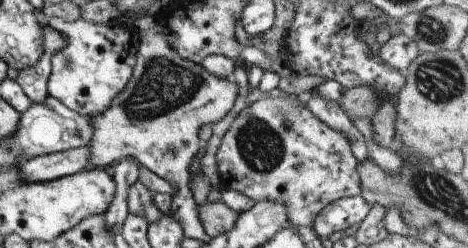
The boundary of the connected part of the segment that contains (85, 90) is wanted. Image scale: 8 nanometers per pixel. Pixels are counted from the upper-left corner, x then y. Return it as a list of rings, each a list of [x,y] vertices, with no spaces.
[[[58,18],[48,20],[47,24],[52,29],[59,31],[61,37],[64,34],[67,38],[65,49],[56,52],[51,59],[49,95],[87,118],[104,113],[133,76],[141,42],[139,31],[135,27],[130,30],[116,27],[116,21],[95,24],[82,18],[75,22],[65,22]]]

